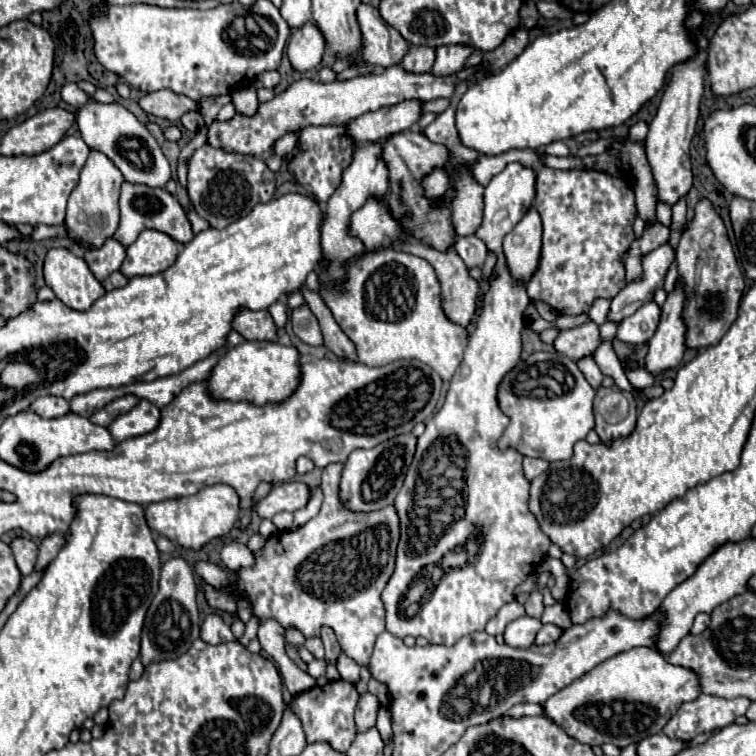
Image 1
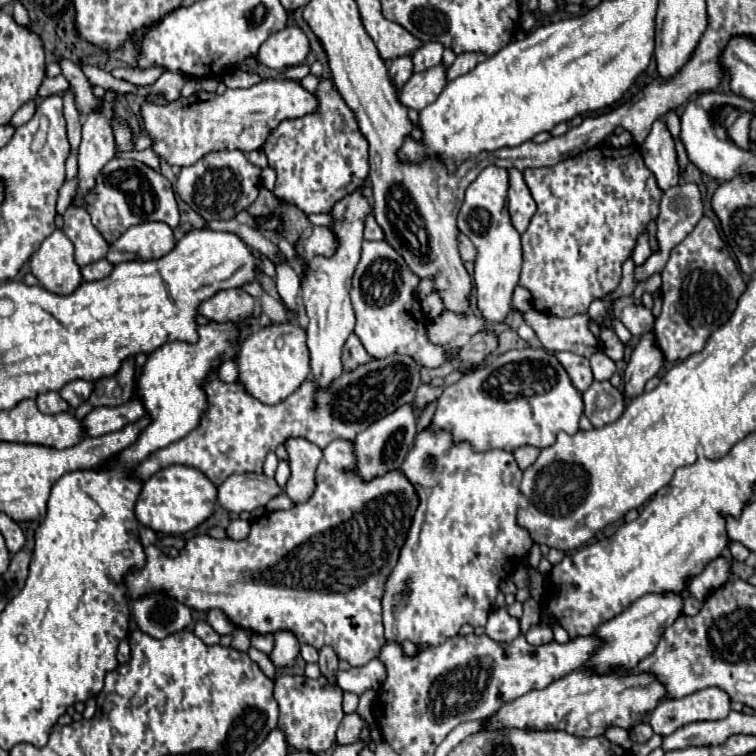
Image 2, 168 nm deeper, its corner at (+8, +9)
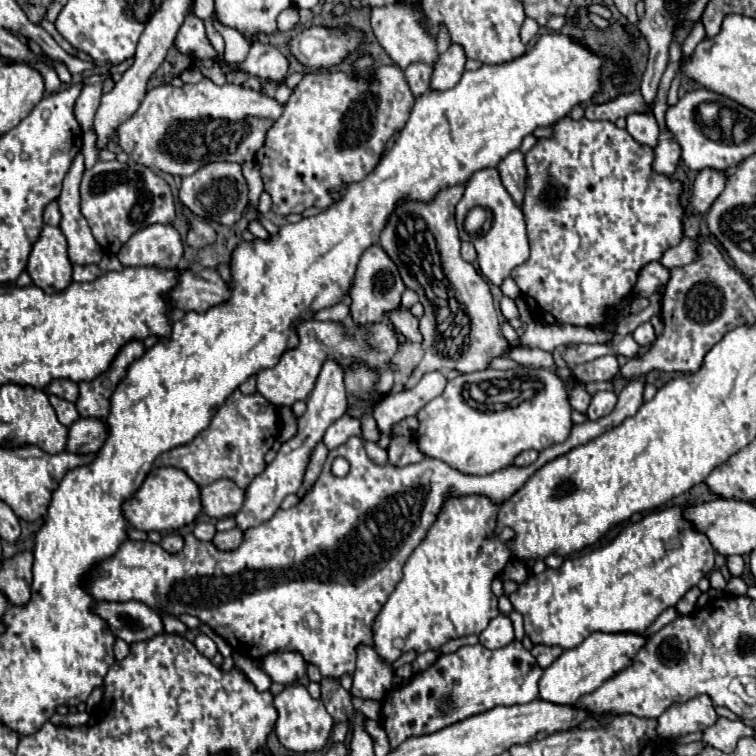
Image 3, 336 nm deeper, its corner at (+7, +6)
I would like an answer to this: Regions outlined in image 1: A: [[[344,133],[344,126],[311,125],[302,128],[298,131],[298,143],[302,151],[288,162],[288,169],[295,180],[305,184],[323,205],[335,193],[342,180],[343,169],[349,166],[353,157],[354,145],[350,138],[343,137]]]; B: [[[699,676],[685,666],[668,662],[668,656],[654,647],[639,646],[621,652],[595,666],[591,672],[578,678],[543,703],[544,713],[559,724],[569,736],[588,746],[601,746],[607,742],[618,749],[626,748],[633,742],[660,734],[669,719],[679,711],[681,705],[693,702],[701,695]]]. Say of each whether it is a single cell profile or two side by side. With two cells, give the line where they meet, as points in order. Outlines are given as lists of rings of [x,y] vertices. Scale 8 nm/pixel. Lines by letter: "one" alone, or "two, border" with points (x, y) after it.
A: one
B: one

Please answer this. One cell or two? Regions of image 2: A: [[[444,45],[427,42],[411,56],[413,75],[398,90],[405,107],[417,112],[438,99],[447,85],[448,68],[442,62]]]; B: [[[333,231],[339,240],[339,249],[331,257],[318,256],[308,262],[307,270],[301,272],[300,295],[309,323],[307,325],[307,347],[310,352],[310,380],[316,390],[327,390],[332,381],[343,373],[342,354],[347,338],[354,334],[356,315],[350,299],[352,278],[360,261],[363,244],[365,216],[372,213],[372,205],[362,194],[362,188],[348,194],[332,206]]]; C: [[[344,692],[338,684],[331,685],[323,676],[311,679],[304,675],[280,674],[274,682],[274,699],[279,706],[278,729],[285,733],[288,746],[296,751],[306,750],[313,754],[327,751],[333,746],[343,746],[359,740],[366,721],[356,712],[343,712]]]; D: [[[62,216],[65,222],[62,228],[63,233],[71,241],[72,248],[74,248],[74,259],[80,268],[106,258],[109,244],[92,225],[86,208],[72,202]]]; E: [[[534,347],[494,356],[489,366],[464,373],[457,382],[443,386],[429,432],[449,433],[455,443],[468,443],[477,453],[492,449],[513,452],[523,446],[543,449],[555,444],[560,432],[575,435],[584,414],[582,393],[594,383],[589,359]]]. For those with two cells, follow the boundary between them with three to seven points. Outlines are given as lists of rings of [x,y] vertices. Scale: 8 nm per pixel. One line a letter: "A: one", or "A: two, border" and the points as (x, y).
A: two, border (441, 62), (422, 71), (414, 72)
B: one
C: two, border (345, 713), (335, 731), (336, 745)
D: one
E: two, border (552, 352), (570, 382), (581, 394)

